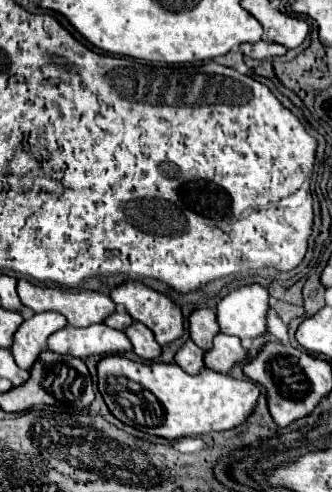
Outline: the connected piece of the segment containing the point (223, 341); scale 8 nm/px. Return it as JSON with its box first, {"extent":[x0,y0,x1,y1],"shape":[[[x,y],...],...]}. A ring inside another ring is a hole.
{"extent":[206,334,248,374],"shape":[[[218,334],[214,338],[214,348],[210,352],[206,352],[206,368],[214,370],[214,372],[224,372],[228,374],[234,364],[242,362],[248,358],[248,350],[240,344],[240,340],[236,336],[226,336],[226,334]]]}

